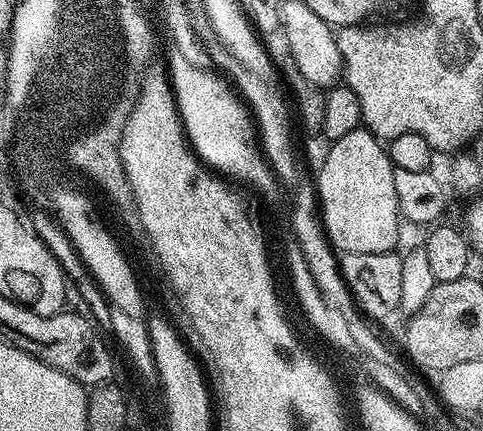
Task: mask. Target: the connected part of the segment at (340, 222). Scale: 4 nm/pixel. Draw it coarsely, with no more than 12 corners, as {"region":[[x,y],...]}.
{"region":[[361,126],[320,164],[341,253],[393,251],[402,217],[385,145]]}

